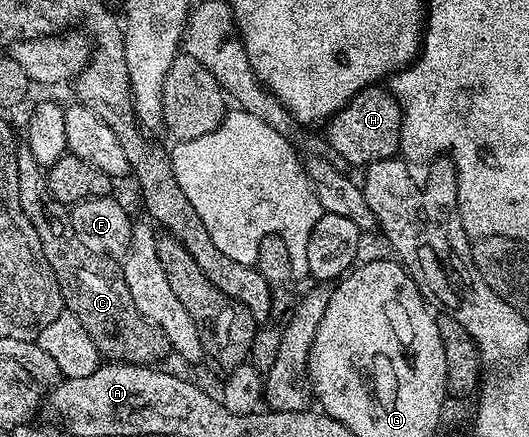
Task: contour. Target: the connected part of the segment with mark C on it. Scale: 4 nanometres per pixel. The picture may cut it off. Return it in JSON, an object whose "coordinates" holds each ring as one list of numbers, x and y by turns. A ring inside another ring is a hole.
{"coordinates":[[26,145,17,146,16,168,20,204,38,233,38,241,42,241,42,253,56,274,65,308,76,315,78,321,82,321,86,333,90,333,105,360,159,364,159,359,170,355,172,346,158,325,146,321,146,317,138,313,138,305,134,305,134,297,130,297,130,289,126,289,123,270,117,264,115,267,111,258,86,249,86,245,78,241,69,208,50,193,45,172,34,161,34,153,30,153]]}

